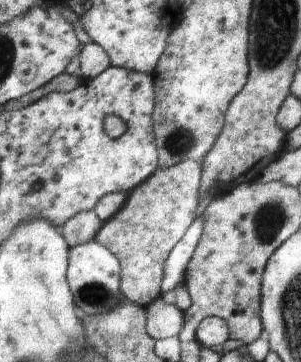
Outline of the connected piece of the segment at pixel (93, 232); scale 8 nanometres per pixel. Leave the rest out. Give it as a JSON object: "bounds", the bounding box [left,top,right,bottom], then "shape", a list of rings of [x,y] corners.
{"bounds":[62,210,104,249],"shape":[[[94,210],[90,213],[80,213],[73,220],[68,221],[62,228],[62,232],[69,241],[71,249],[76,249],[78,245],[96,240],[104,224],[100,215]]]}

